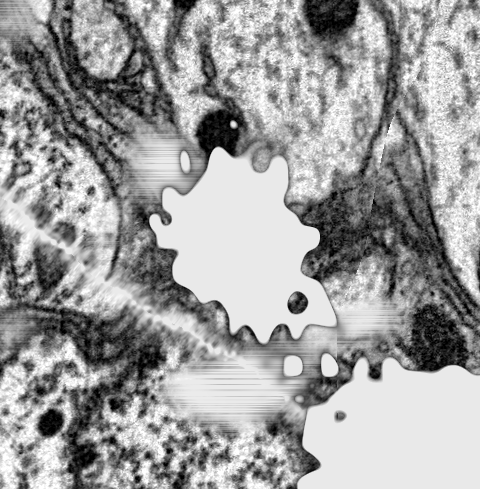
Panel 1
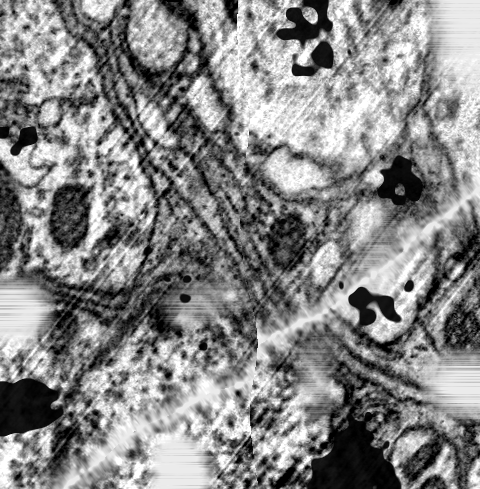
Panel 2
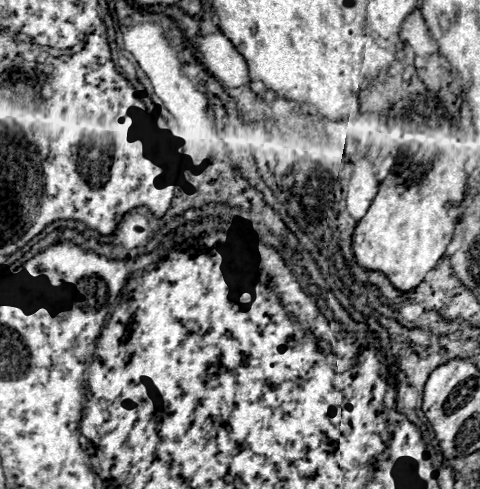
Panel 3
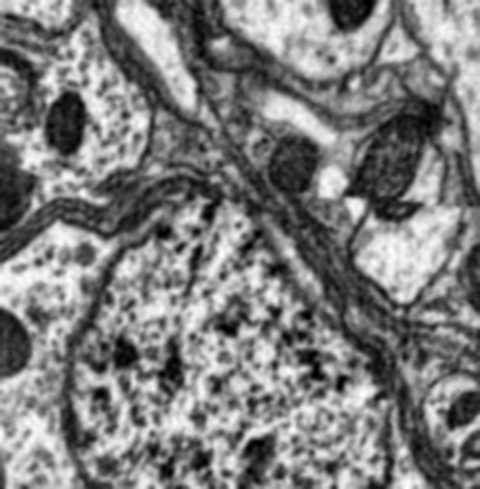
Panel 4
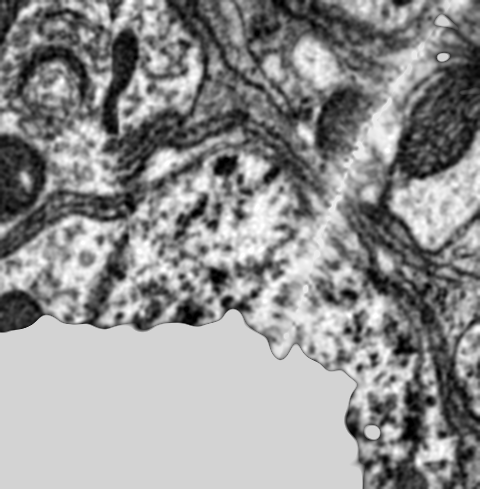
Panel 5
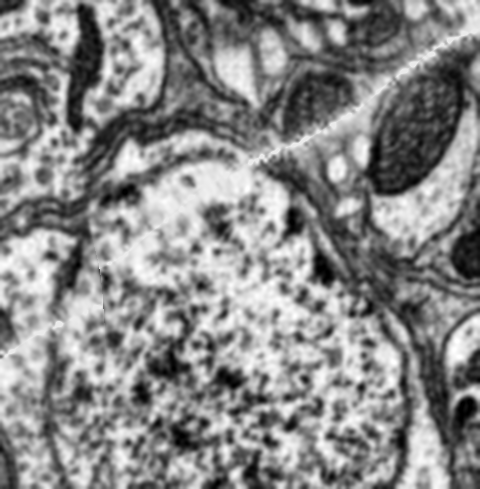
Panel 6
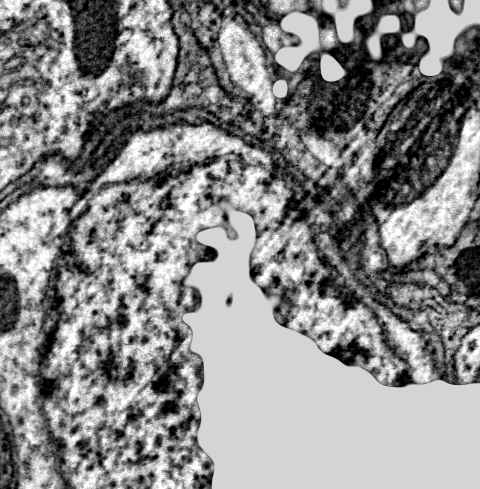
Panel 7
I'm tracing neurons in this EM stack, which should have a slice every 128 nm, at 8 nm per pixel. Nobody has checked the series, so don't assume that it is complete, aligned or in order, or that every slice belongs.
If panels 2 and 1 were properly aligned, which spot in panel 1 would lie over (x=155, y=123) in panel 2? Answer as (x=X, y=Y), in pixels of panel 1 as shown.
(x=115, y=114)

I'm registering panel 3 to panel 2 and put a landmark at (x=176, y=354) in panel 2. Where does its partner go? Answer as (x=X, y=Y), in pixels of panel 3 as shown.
(x=206, y=308)

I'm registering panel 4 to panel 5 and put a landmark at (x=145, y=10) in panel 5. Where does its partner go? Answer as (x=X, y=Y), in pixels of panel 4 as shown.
(x=97, y=41)

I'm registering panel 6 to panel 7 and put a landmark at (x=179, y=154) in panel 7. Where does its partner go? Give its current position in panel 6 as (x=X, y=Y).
(x=171, y=141)

